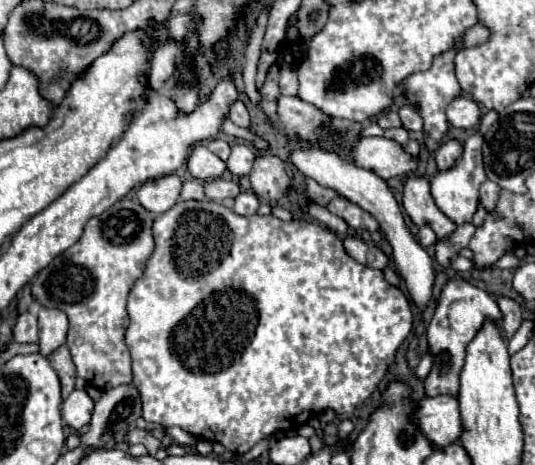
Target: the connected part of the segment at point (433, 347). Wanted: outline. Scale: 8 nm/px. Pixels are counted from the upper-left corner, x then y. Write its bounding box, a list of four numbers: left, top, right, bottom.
[425,280,501,394]

